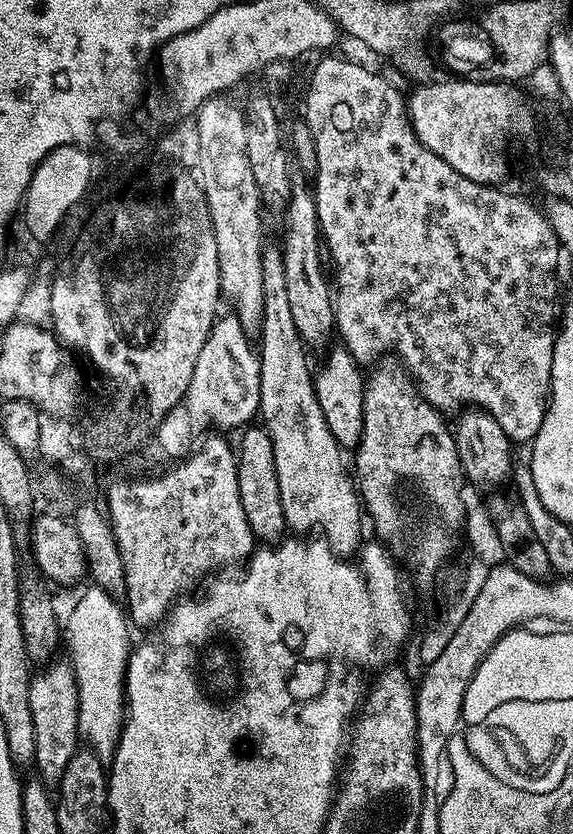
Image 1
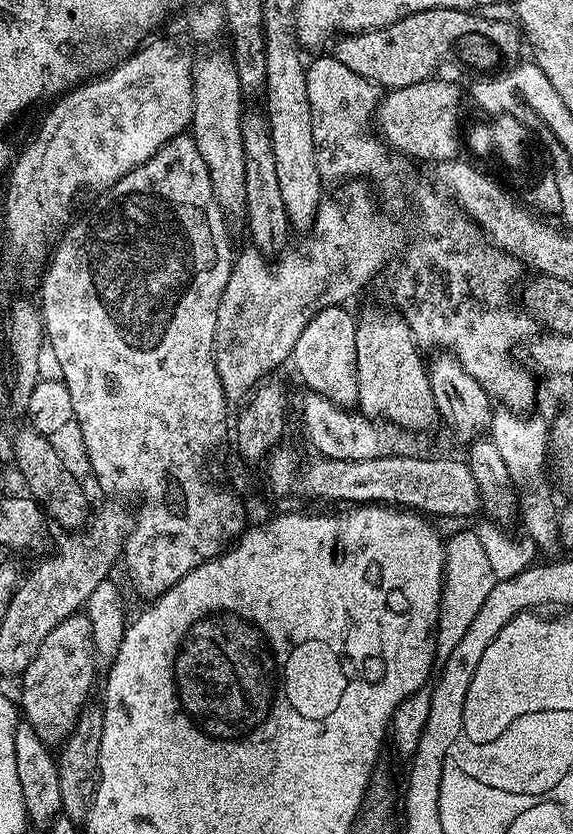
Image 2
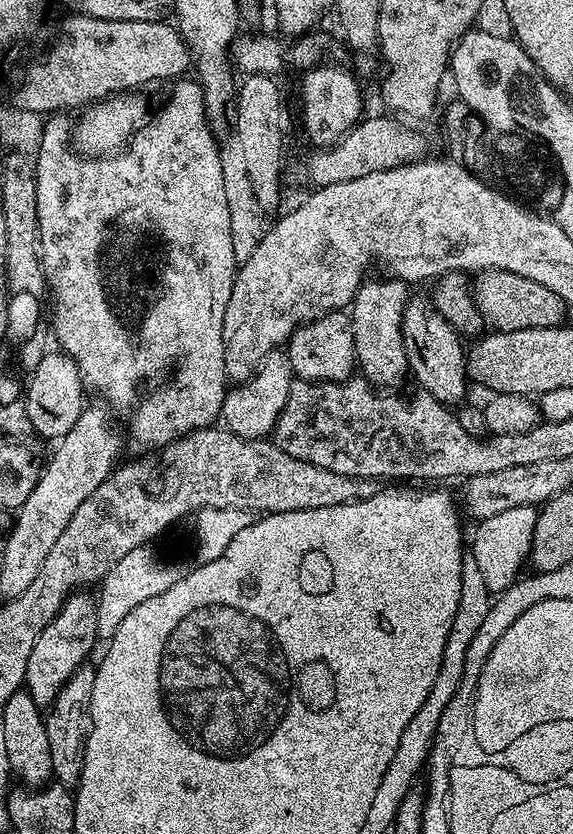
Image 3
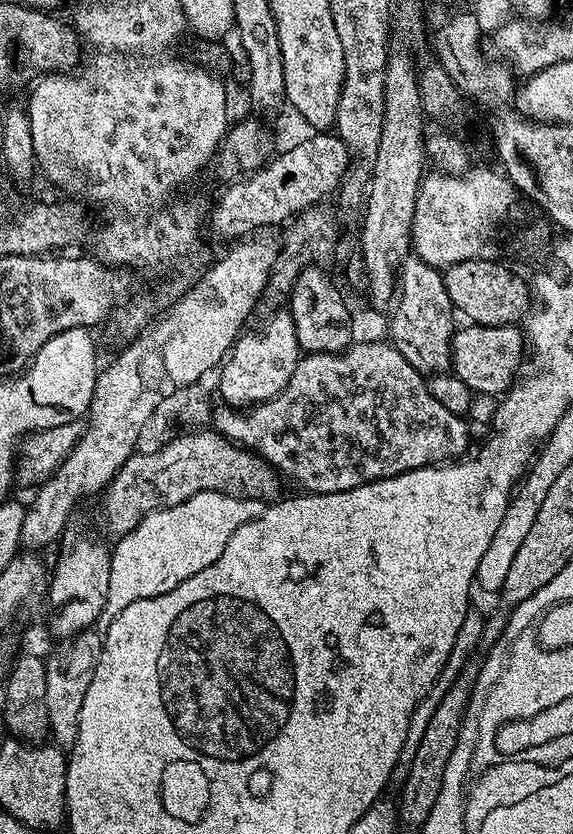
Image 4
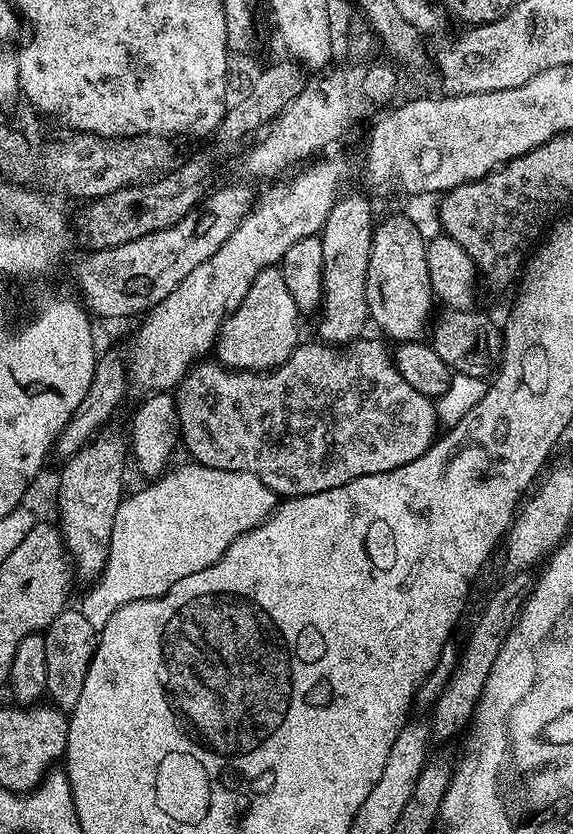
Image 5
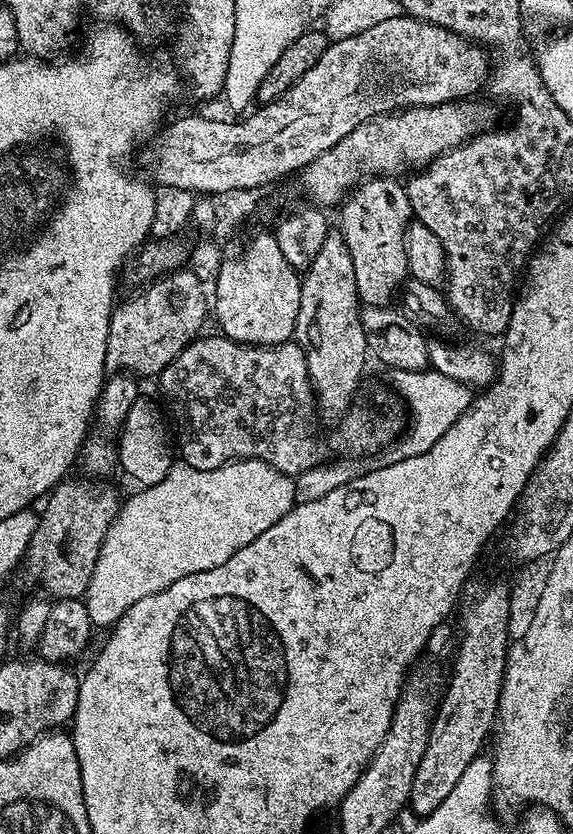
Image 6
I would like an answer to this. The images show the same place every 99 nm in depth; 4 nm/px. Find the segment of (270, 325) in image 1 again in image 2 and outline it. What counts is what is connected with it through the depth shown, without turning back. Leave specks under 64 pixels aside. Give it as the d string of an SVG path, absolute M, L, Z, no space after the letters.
M245 115L240 129L244 139L244 181L246 182L246 198L244 209L248 216L248 232L256 243L256 248L266 255L272 256L284 248L284 239L290 233L286 202L282 202L282 189L278 187L278 166L274 166L274 150L272 134L263 119Z

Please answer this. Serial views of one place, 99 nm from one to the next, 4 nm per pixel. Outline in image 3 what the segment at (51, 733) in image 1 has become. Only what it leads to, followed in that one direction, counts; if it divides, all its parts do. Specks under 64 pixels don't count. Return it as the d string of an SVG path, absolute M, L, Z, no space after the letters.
M80 590L69 596L61 606L58 614L38 634L34 650L30 650L30 662L26 662L24 684L26 690L41 706L50 706L56 701L56 695L66 686L68 679L89 659L92 647L98 644L98 614L96 613L97 597L88 590Z

